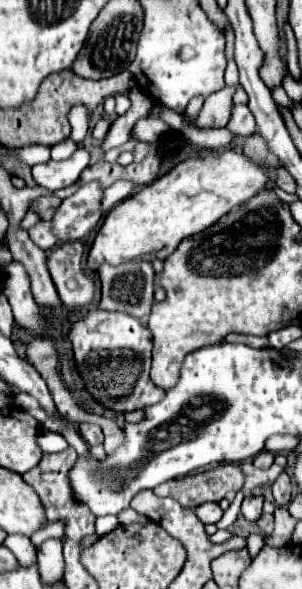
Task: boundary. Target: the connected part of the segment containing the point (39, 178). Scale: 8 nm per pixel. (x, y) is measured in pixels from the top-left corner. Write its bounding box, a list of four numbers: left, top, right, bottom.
[31,149,89,191]

